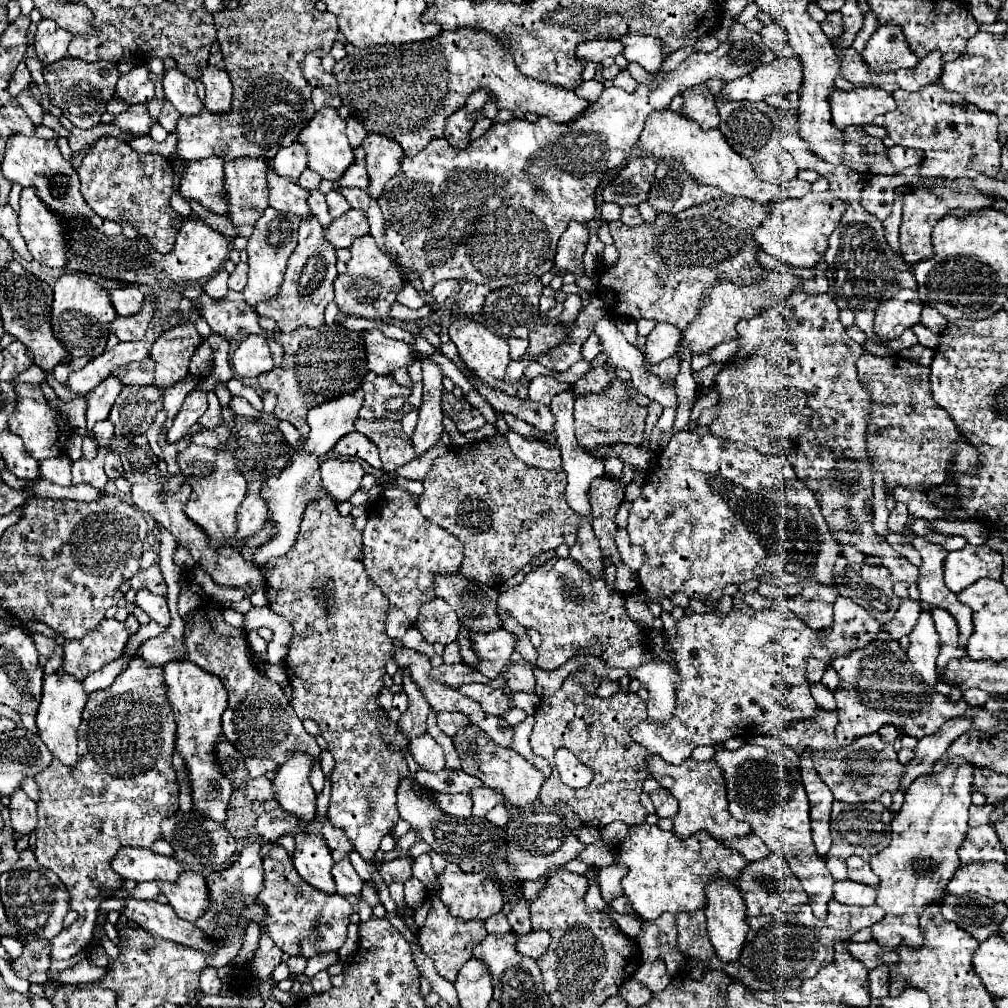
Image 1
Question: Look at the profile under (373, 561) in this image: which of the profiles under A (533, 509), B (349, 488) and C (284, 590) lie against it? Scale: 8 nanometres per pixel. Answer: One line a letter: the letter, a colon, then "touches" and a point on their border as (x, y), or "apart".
A: touches (444, 529)
B: apart
C: touches (377, 587)

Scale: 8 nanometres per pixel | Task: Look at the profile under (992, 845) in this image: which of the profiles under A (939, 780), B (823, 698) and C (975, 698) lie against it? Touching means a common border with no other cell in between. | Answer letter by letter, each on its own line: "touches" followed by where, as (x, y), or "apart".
A: touches (960, 847)
B: apart
C: apart

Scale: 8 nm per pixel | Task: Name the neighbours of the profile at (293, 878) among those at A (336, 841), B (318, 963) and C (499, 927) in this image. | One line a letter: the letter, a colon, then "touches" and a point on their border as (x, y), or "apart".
A: apart
B: touches (322, 953)
C: apart

